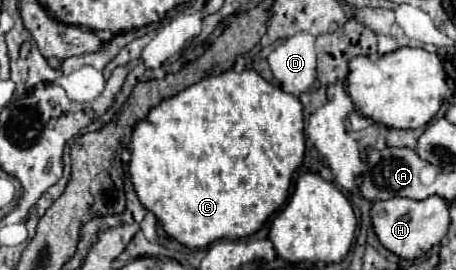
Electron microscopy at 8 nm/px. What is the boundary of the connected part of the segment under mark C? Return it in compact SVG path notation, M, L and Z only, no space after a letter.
M230 69L230 71L224 71L220 75L206 77L200 83L190 85L188 89L180 91L178 95L174 95L170 99L164 99L160 105L152 107L148 117L144 121L140 121L134 127L134 133L132 133L130 177L132 177L134 189L138 191L140 203L158 217L158 221L162 223L164 231L170 237L174 237L178 243L182 243L182 245L186 245L190 249L204 249L204 247L208 247L210 243L214 243L218 239L242 239L242 237L254 235L268 221L268 217L272 217L284 205L284 201L288 199L290 181L292 181L294 171L298 171L298 167L304 163L304 151L306 151L306 141L304 141L304 107L302 107L300 99L280 91L278 87L272 87L254 69L250 69L250 71L246 69L242 73L236 73L236 71Z

